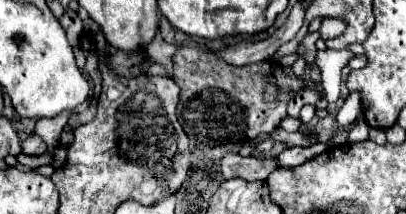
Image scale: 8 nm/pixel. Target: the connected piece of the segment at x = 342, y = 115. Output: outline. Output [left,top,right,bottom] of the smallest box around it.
[336,93,362,127]

